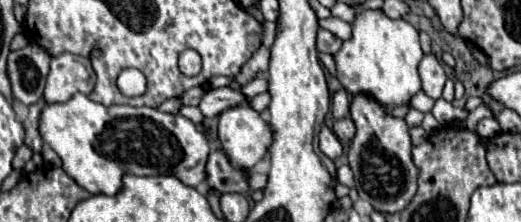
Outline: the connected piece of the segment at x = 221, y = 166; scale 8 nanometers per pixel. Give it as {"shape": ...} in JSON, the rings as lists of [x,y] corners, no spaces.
{"shape":[[[212,149],[208,155],[206,183],[214,187],[218,193],[246,193],[248,191],[246,177],[238,169],[232,169],[222,149]]]}

